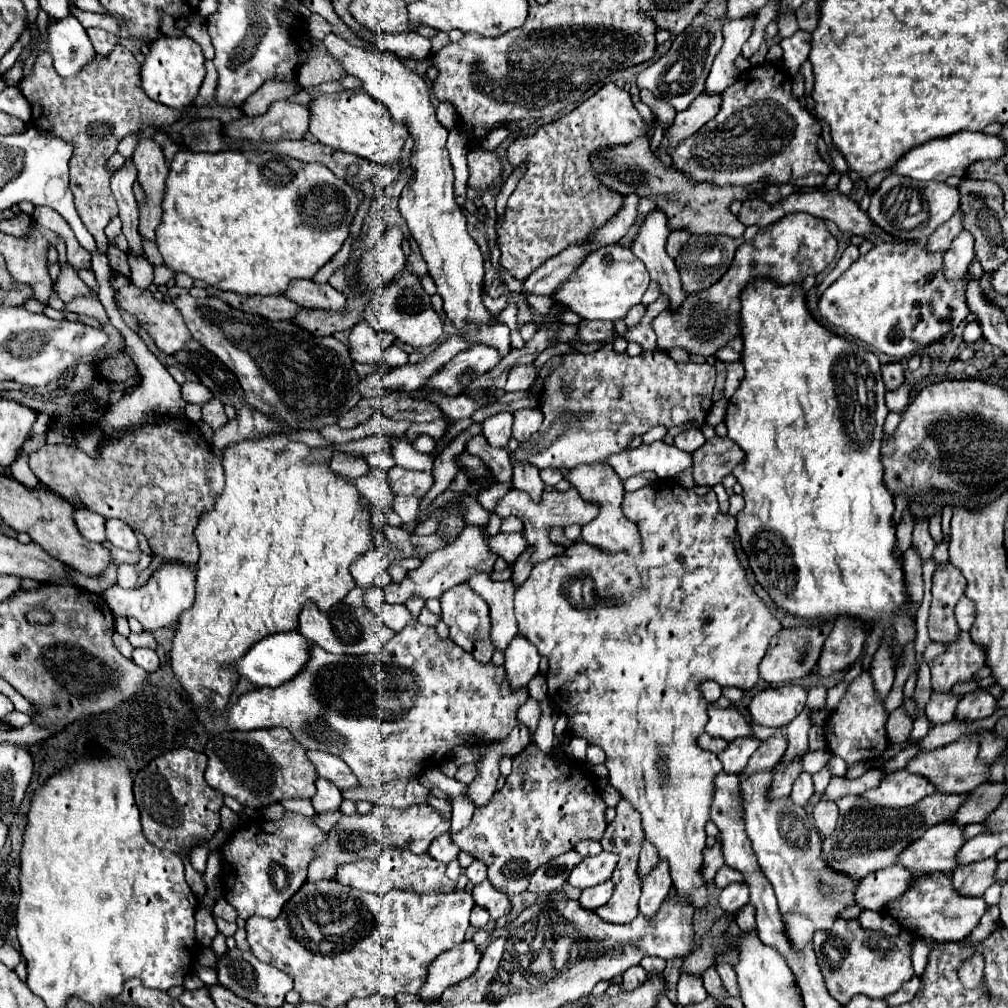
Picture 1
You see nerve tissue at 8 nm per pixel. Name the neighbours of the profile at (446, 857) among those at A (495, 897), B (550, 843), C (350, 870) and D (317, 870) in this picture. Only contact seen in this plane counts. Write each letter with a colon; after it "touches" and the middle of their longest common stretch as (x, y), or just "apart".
A: apart
B: touches (455, 843)
C: touches (436, 859)
D: touches (434, 839)

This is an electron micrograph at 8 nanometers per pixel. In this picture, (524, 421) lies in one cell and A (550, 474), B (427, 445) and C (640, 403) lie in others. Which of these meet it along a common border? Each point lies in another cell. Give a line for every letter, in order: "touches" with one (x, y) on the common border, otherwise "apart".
A: apart
B: apart
C: touches (539, 428)

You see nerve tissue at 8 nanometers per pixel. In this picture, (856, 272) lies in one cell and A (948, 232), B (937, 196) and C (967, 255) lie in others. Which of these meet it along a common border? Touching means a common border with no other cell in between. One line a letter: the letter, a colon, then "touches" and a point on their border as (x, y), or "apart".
A: touches (931, 251)
B: touches (911, 239)
C: touches (944, 273)

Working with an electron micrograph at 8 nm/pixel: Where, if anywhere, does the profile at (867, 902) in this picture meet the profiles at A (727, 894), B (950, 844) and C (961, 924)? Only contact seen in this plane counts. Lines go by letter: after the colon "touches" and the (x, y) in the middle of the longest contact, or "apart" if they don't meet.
A: apart
B: touches (906, 867)
C: touches (898, 895)

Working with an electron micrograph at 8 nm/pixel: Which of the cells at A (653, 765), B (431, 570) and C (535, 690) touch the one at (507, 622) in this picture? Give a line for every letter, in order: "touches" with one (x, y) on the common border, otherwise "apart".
A: touches (513, 611)
B: touches (476, 573)
C: apart

